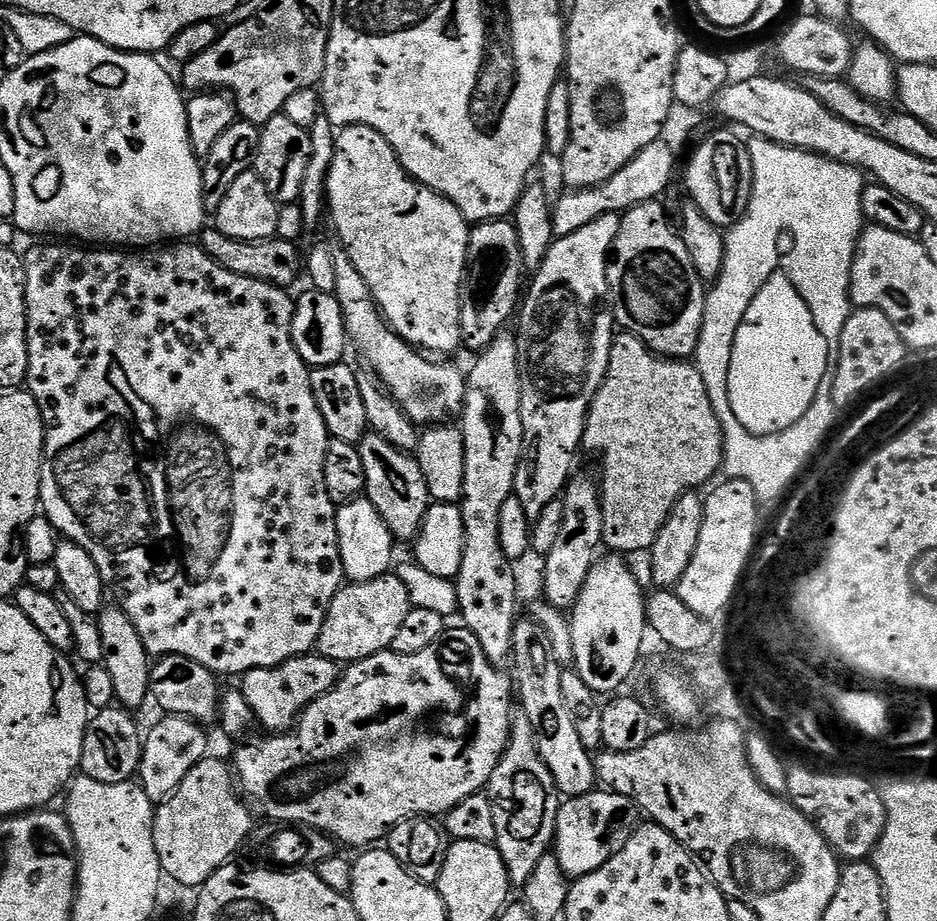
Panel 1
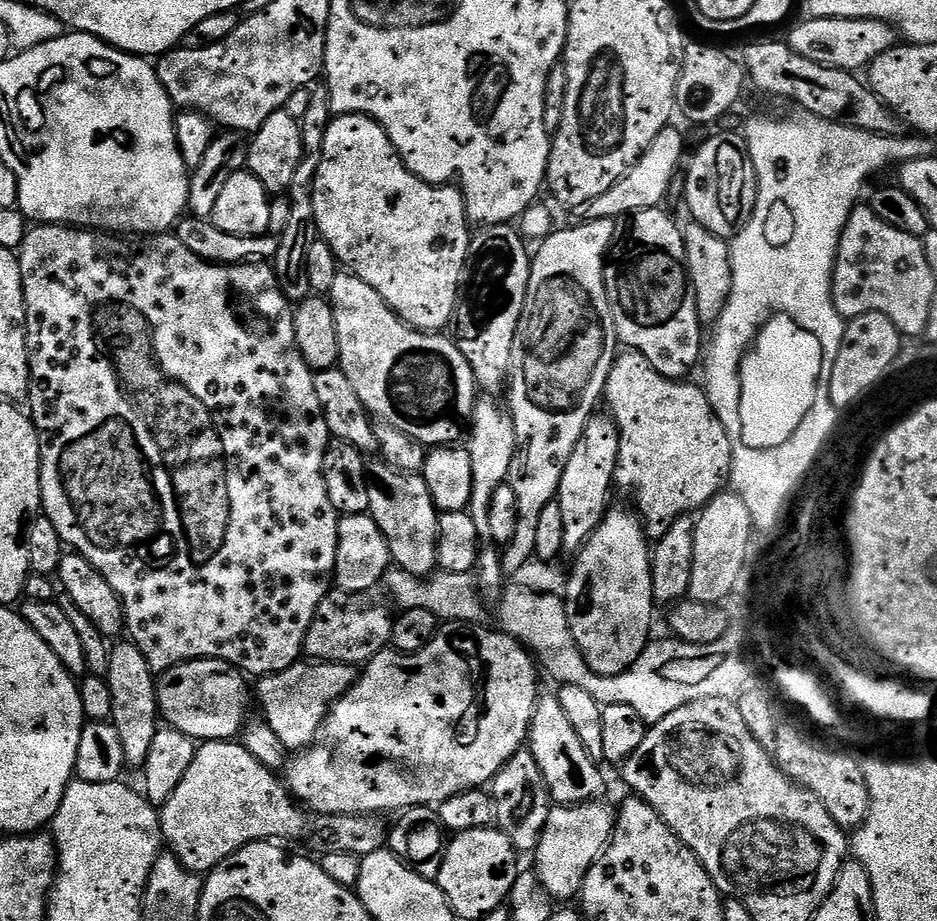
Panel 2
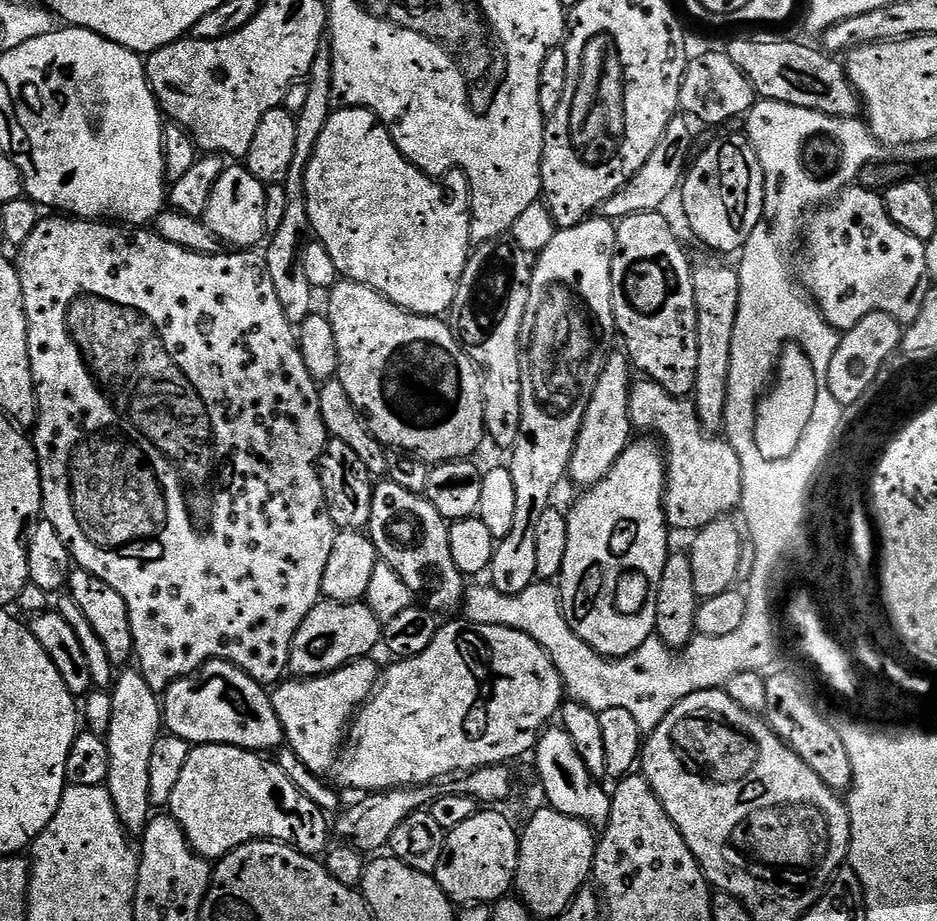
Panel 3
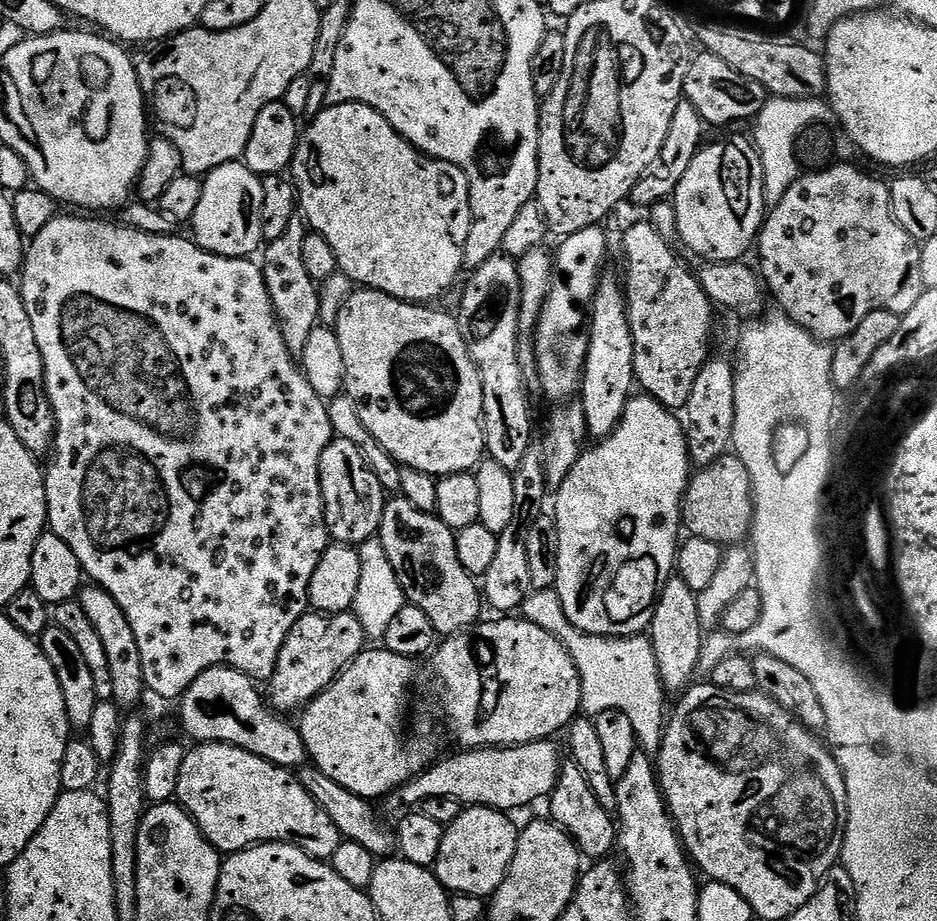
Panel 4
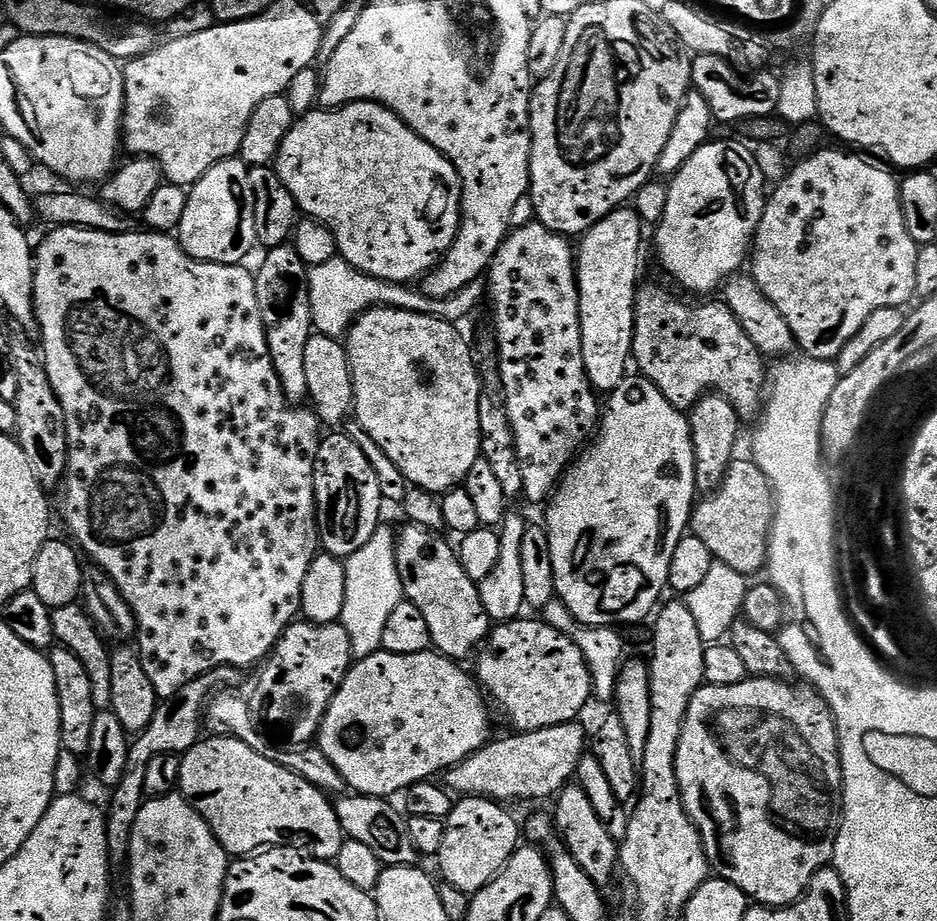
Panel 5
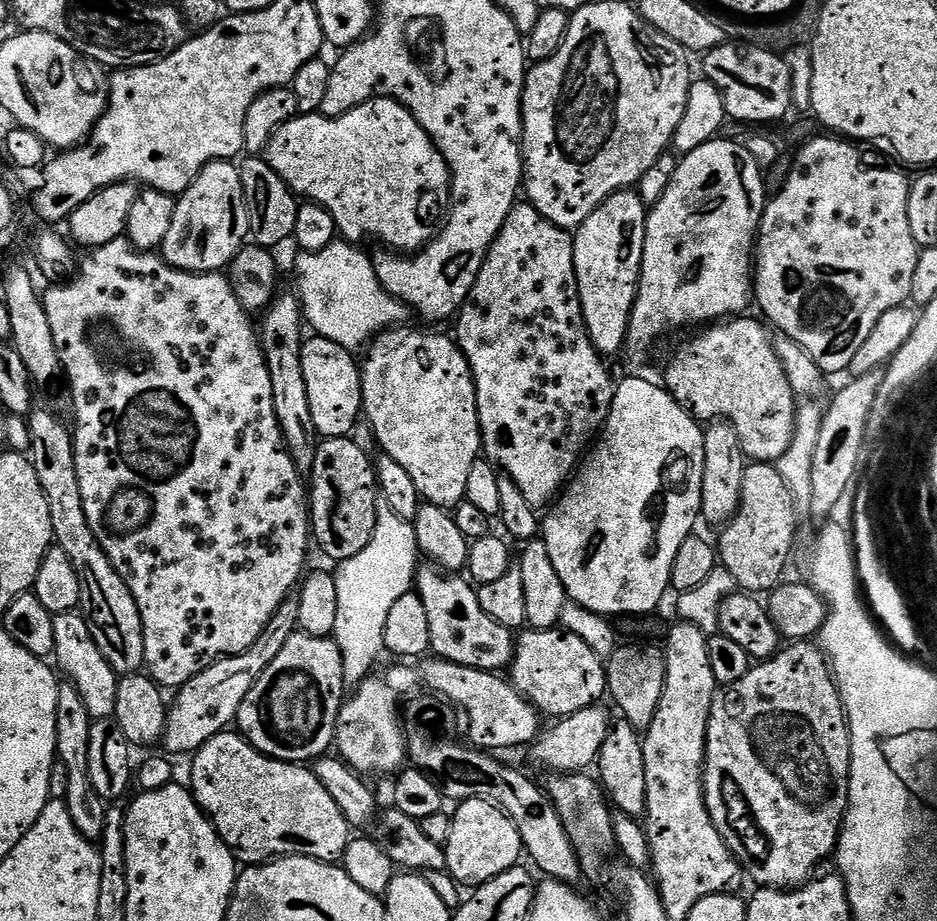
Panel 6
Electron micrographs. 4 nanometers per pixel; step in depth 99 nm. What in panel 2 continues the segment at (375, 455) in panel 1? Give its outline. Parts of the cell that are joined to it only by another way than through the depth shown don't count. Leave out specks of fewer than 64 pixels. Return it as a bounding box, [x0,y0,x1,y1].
[367,462,440,577]

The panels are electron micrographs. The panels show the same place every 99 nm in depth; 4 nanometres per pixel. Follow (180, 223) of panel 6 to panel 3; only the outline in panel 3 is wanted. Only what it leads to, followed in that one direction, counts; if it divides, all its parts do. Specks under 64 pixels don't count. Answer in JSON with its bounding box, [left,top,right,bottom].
[202,167,266,250]

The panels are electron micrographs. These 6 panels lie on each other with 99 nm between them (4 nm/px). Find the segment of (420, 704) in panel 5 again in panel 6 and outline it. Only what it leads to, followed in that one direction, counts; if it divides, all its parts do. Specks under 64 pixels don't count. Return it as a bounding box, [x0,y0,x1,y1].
[334,659,542,773]

